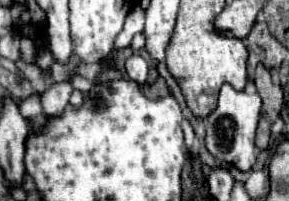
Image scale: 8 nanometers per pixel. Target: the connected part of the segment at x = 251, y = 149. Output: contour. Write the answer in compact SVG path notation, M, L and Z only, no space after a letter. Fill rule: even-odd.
M248 82L243 90L234 90L230 84L224 84L220 90L216 110L210 116L206 116L208 152L226 164L234 164L240 170L250 170L256 162L256 154L260 152L255 144L260 108L262 108L262 98L258 96L253 82Z

